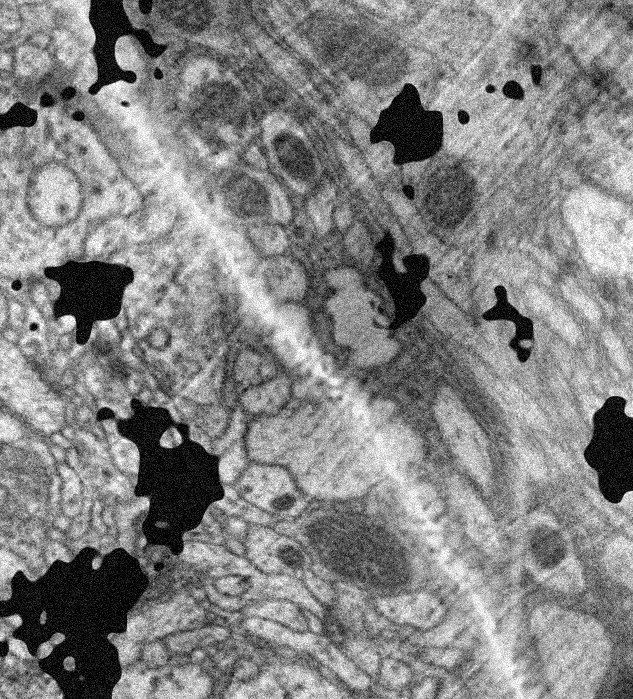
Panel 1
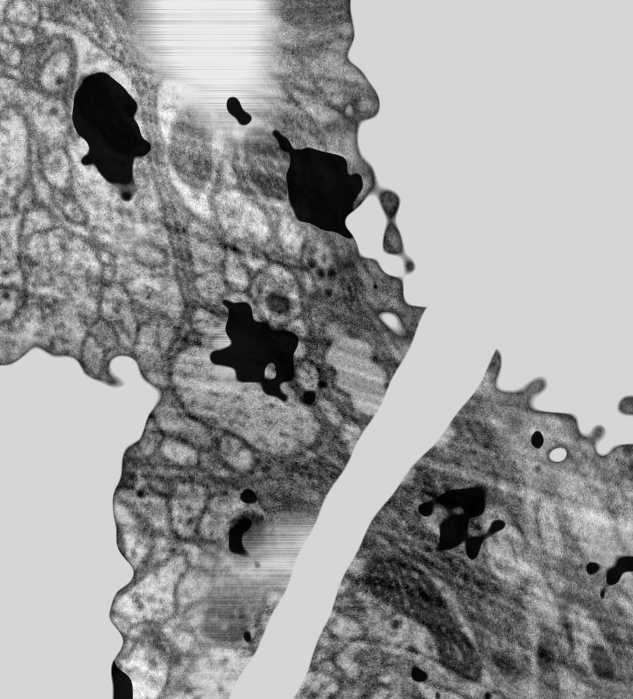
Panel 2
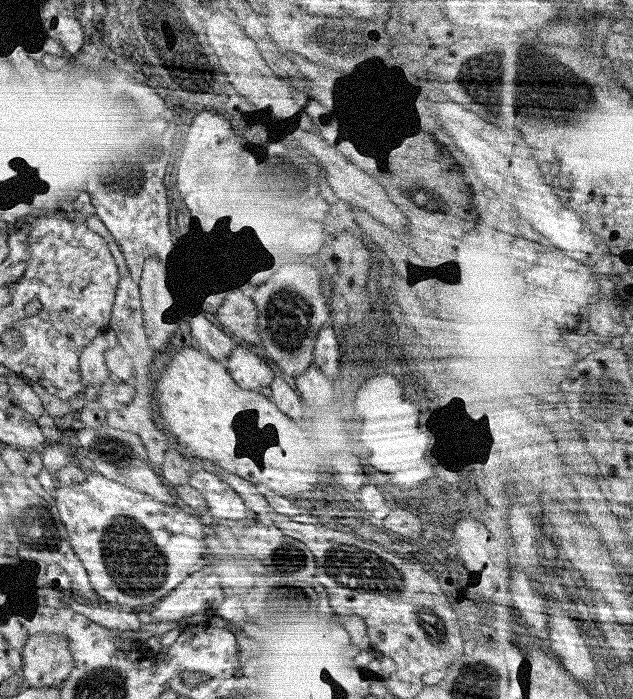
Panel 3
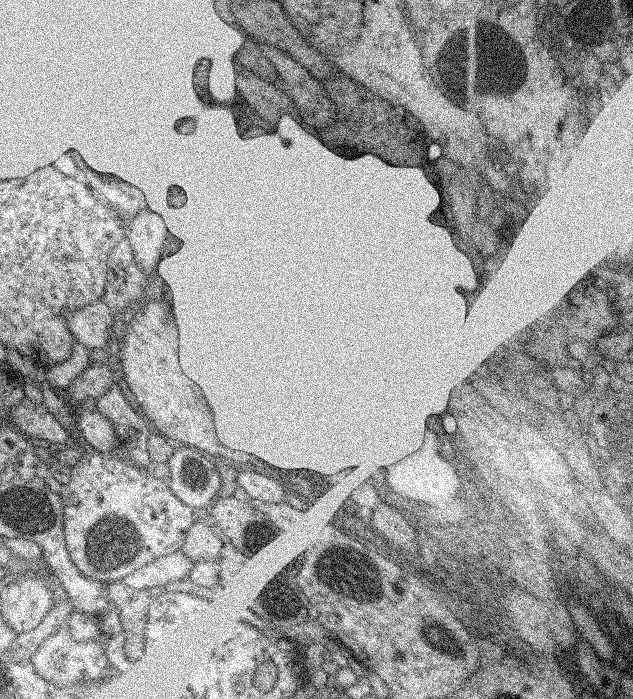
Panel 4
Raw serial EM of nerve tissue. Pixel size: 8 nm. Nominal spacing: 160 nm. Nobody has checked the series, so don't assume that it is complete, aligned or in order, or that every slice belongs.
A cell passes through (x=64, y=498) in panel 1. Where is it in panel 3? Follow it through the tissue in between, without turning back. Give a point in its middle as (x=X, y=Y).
(x=38, y=533)

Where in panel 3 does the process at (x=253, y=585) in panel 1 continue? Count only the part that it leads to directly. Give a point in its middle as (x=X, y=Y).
(x=201, y=594)

